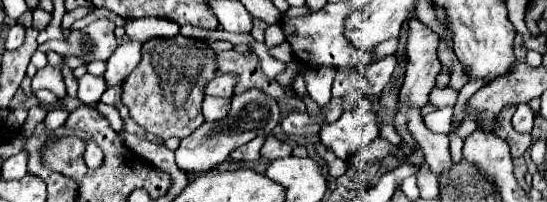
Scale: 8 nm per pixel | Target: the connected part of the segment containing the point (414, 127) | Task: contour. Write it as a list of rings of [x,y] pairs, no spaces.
[[[411,107],[407,113],[407,131],[415,139],[417,147],[423,151],[425,163],[437,173],[449,173],[451,157],[449,157],[449,137],[441,133],[433,133],[425,127],[423,117],[417,107]]]

